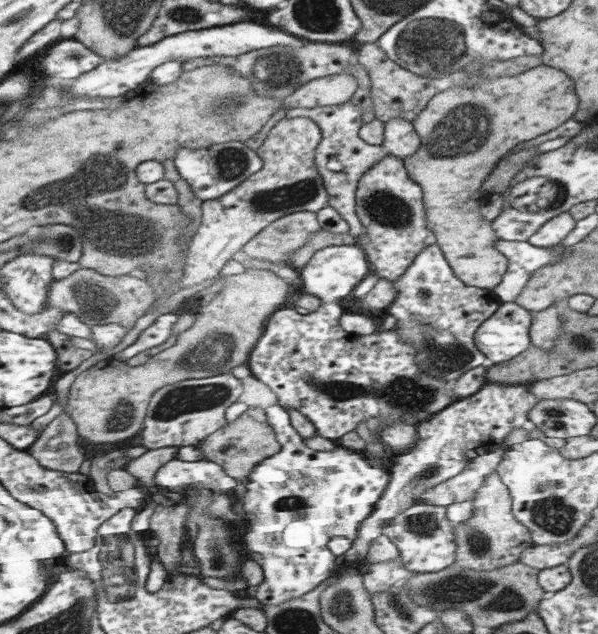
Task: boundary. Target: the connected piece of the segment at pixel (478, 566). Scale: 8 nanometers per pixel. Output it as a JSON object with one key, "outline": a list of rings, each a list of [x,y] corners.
{"outline":[[[496,472],[484,480],[472,504],[474,504],[472,518],[456,526],[456,544],[458,544],[456,562],[466,570],[476,570],[476,572],[502,570],[520,562],[520,554],[534,544],[528,528],[514,518],[512,496],[508,488],[500,482],[500,476]]]}

